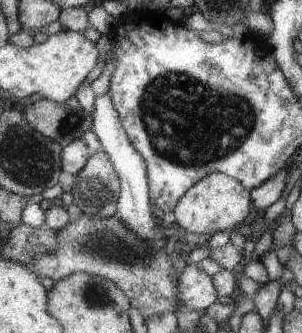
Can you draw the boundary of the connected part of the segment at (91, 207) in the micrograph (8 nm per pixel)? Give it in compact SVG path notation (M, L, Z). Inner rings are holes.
M100 148L77 174L72 195L74 203L84 214L106 219L116 216L118 190L120 176L114 170L107 151Z

